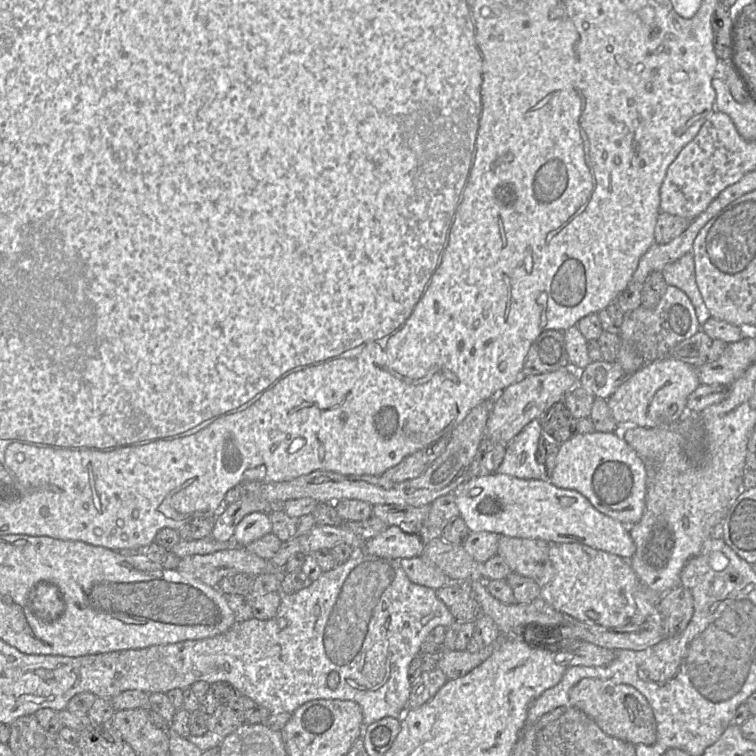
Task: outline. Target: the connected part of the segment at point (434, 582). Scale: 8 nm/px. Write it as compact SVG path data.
M421 556L401 559L400 564L415 584L437 590L451 582L437 566Z

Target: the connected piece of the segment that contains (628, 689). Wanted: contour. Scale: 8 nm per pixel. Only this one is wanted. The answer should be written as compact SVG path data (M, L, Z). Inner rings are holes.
M584 678L569 691L569 703L589 716L607 735L633 745L652 745L657 739L657 723L649 702L633 686L611 680Z

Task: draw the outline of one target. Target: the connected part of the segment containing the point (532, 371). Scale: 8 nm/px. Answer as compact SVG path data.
M546 330L538 336L525 358L522 376L539 375L569 367L564 332Z

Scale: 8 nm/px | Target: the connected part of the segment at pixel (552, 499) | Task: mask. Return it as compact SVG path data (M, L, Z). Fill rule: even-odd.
M493 473L477 478L468 478L453 491L459 509L459 516L471 532L491 532L503 536L541 539L548 543L582 543L629 560L635 552L635 543L629 527L602 514L589 500L576 490L554 486L548 479L525 480L513 476Z

